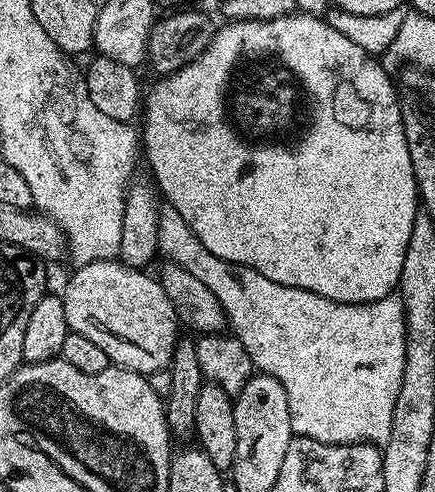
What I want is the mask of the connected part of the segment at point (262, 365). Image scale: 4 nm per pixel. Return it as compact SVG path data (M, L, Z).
M168 202L159 208L157 247L168 263L183 266L187 274L195 274L195 278L219 298L232 335L237 336L239 342L243 342L243 350L251 354L254 369L283 382L294 436L315 438L315 442L328 444L383 446L389 441L395 398L399 398L405 370L405 307L400 295L390 294L370 304L340 304L311 290L271 282L271 278L263 278L263 274L253 268L215 258L215 254L199 242L191 226L183 222L183 214Z

